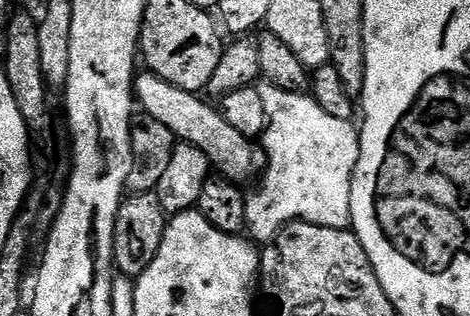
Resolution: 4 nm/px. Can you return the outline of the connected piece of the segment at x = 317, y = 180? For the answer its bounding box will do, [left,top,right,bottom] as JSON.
[246,80,359,244]

